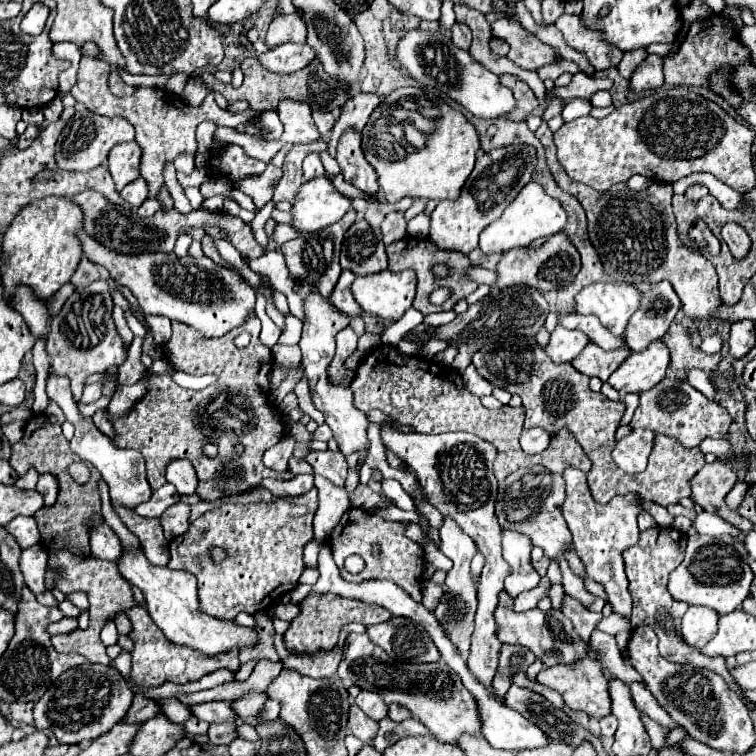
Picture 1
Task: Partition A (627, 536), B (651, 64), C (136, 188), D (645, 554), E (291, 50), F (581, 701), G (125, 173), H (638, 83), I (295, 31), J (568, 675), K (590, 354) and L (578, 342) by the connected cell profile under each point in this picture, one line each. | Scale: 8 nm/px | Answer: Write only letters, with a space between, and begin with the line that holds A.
A
B H
C
D
E
F J
G
I
K
L

